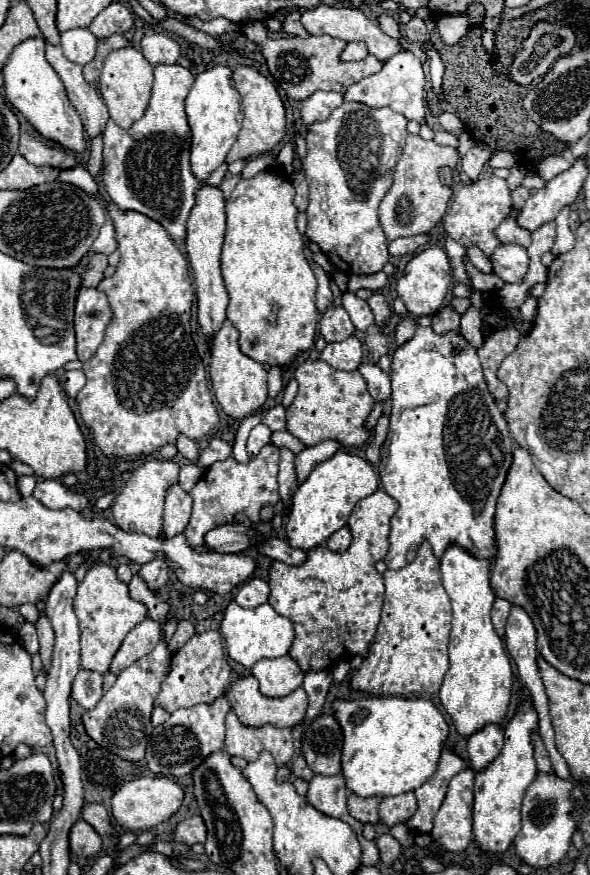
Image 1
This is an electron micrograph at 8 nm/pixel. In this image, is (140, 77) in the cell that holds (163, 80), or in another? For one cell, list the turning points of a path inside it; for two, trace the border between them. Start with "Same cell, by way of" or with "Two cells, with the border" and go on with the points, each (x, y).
Two cells, with the border (109, 119), (112, 119), (122, 129), (129, 129), (138, 119), (144, 116), (151, 97), (154, 66)

